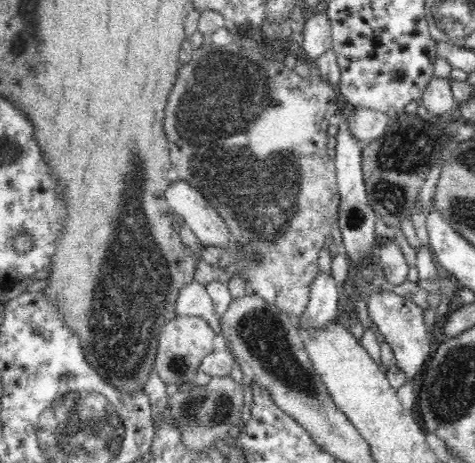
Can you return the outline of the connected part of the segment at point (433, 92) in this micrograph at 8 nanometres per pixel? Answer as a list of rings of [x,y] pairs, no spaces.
[[[434,77],[426,85],[421,100],[429,114],[437,118],[448,118],[457,109],[448,77]]]

